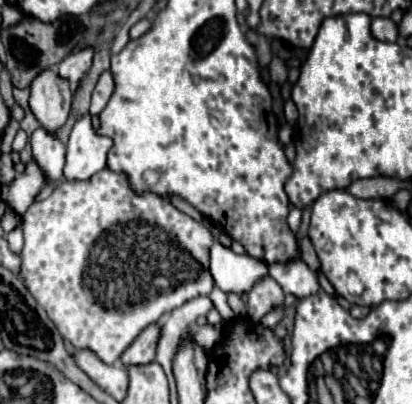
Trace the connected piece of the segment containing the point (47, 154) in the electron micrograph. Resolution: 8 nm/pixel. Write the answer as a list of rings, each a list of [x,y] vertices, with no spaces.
[[[38,127],[32,137],[32,155],[38,161],[38,165],[42,165],[42,169],[46,169],[46,173],[50,173],[50,183],[62,177],[62,169],[66,163],[66,147],[60,141],[58,133],[50,133],[46,127]]]

